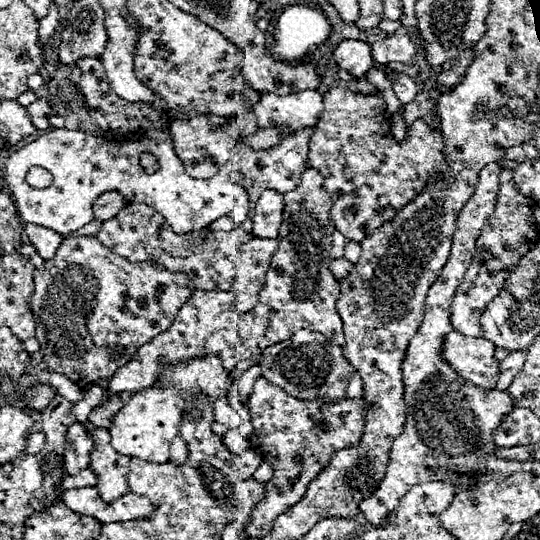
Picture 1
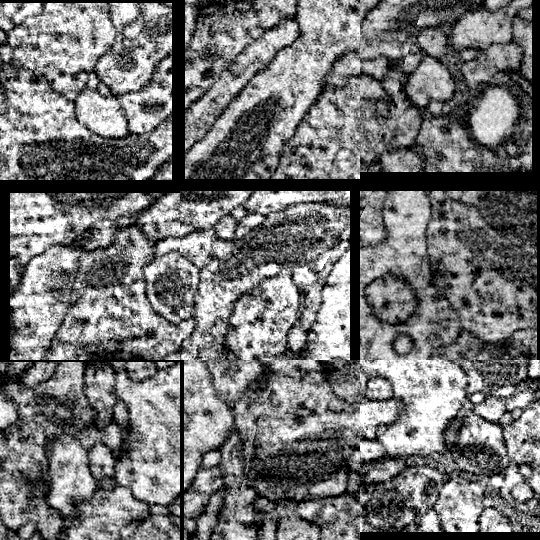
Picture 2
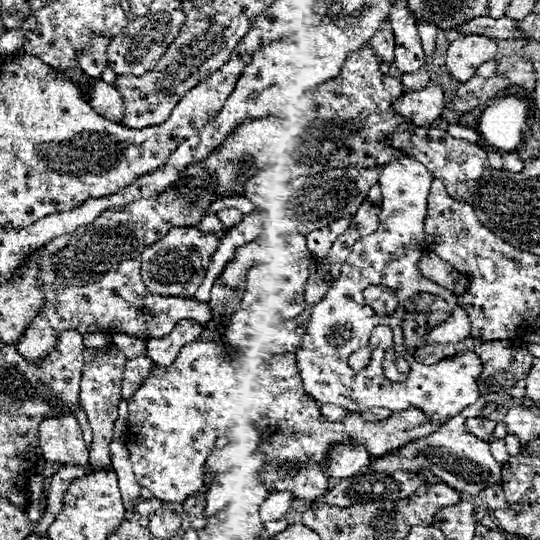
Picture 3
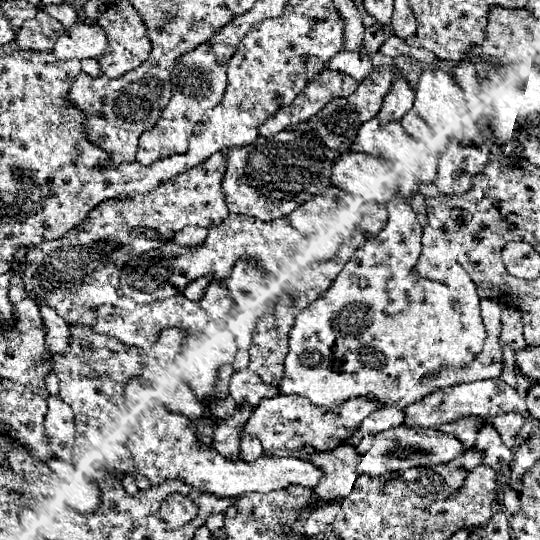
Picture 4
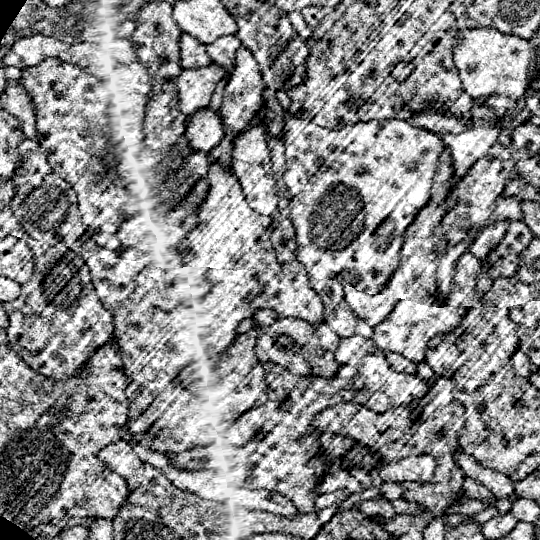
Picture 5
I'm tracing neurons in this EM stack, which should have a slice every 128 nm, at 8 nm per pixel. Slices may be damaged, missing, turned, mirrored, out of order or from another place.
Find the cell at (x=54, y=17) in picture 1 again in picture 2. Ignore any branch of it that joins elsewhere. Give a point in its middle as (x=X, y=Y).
(x=522, y=400)

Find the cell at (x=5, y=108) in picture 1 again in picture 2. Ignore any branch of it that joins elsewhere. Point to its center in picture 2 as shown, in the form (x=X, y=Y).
(x=480, y=451)

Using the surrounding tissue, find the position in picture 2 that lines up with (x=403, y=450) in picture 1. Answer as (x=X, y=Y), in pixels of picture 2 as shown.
(x=69, y=233)

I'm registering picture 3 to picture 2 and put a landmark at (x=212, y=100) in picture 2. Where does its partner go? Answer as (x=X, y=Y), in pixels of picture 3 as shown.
(x=212, y=95)

